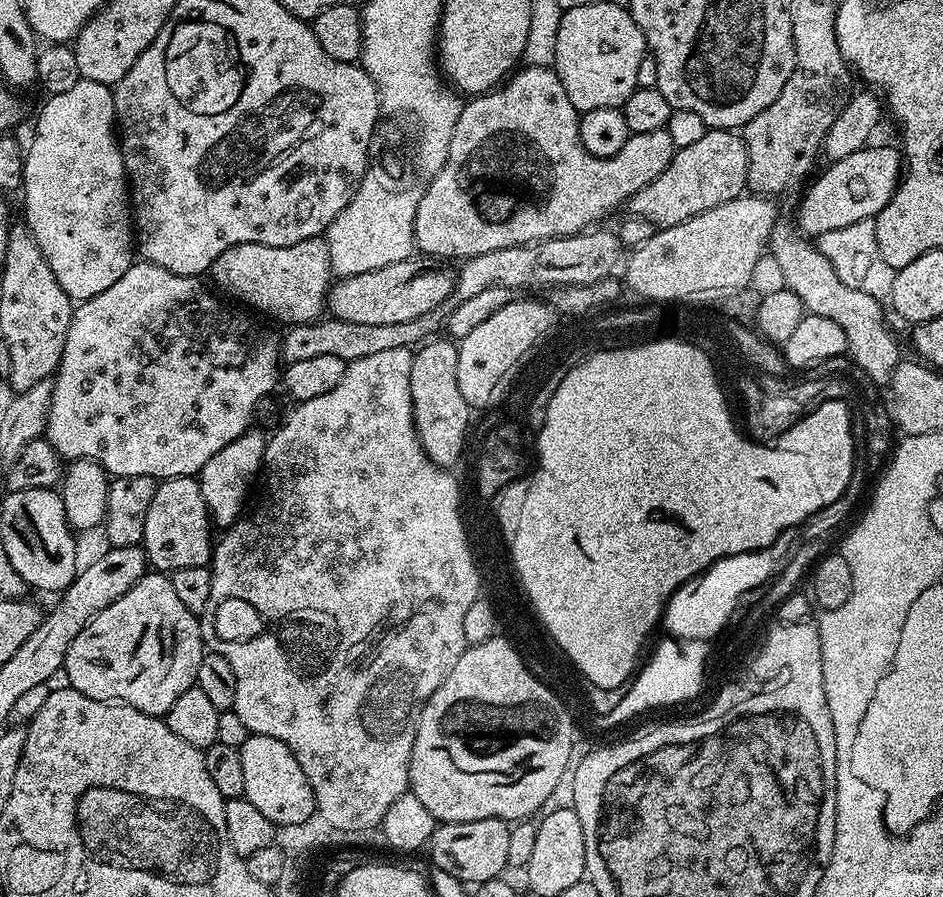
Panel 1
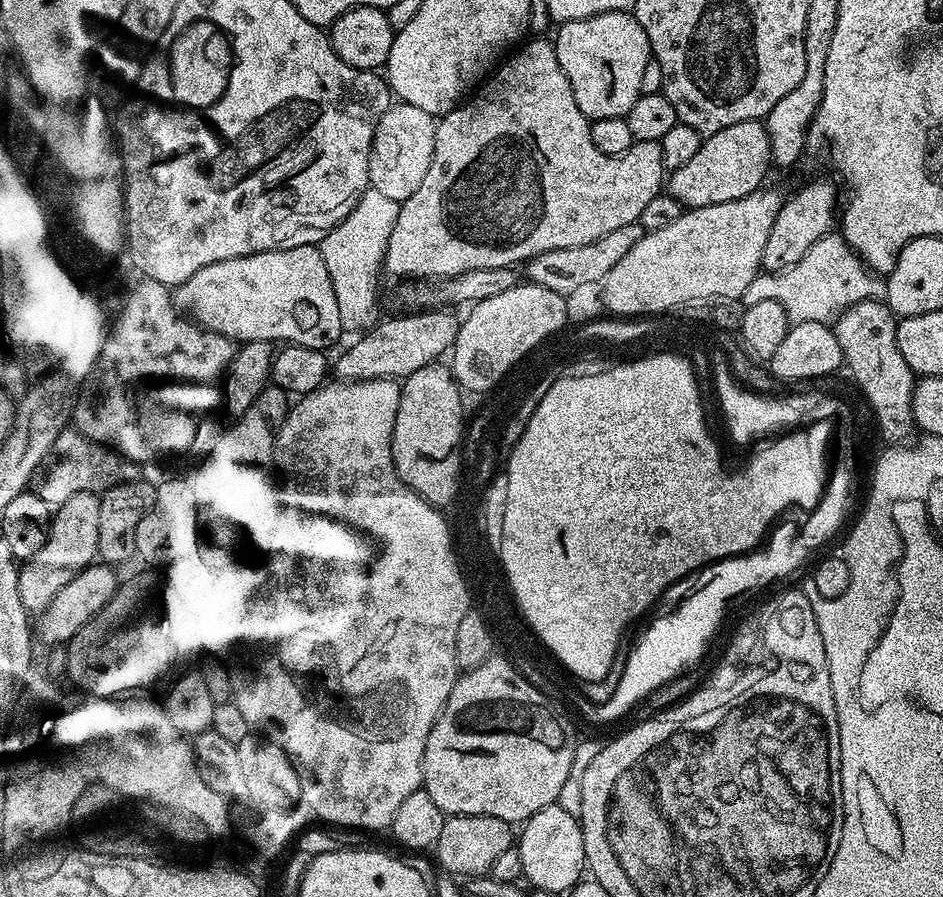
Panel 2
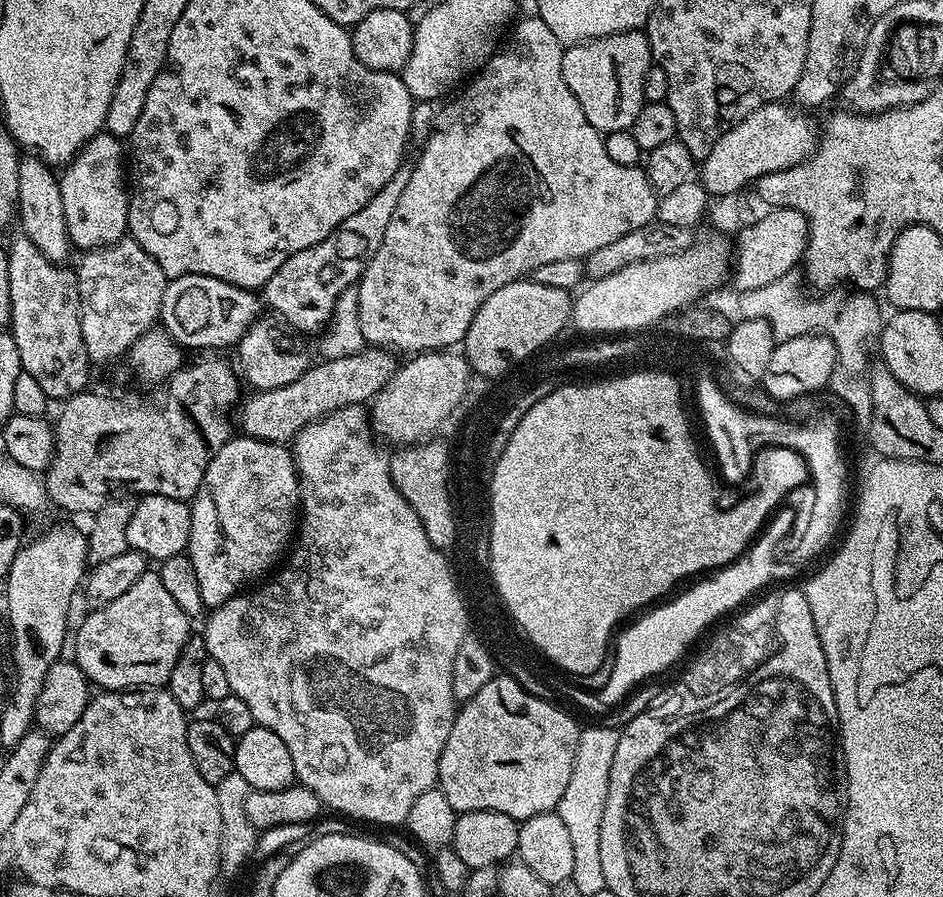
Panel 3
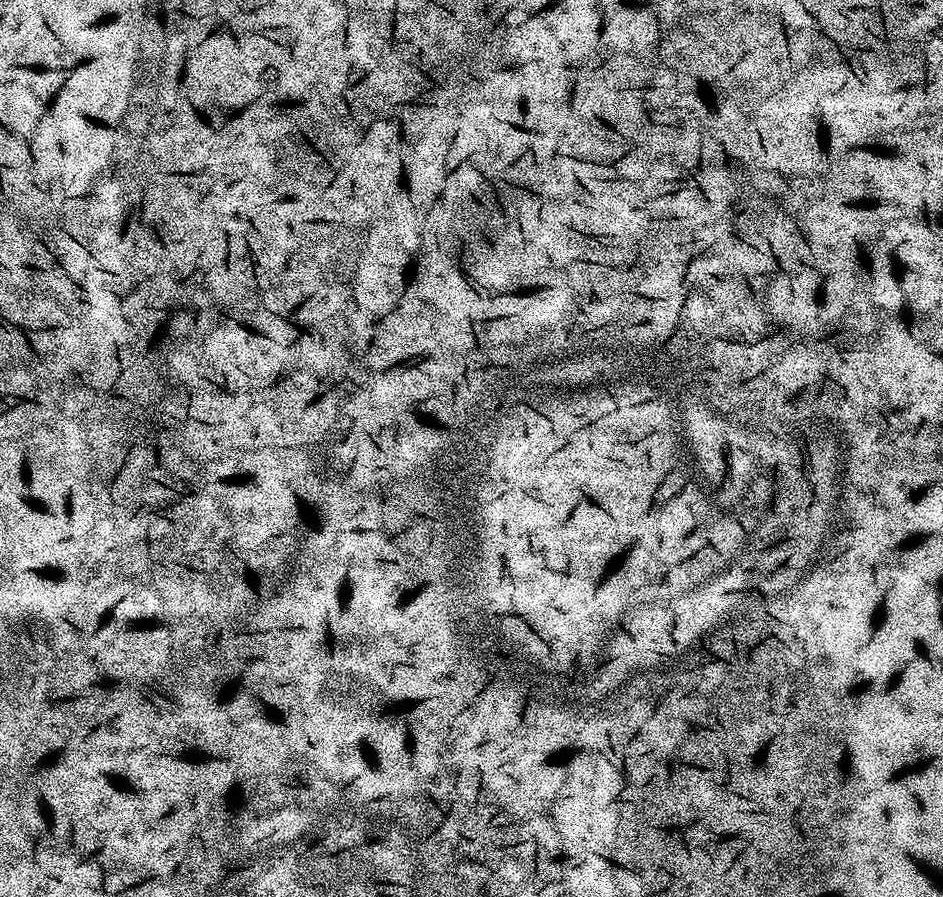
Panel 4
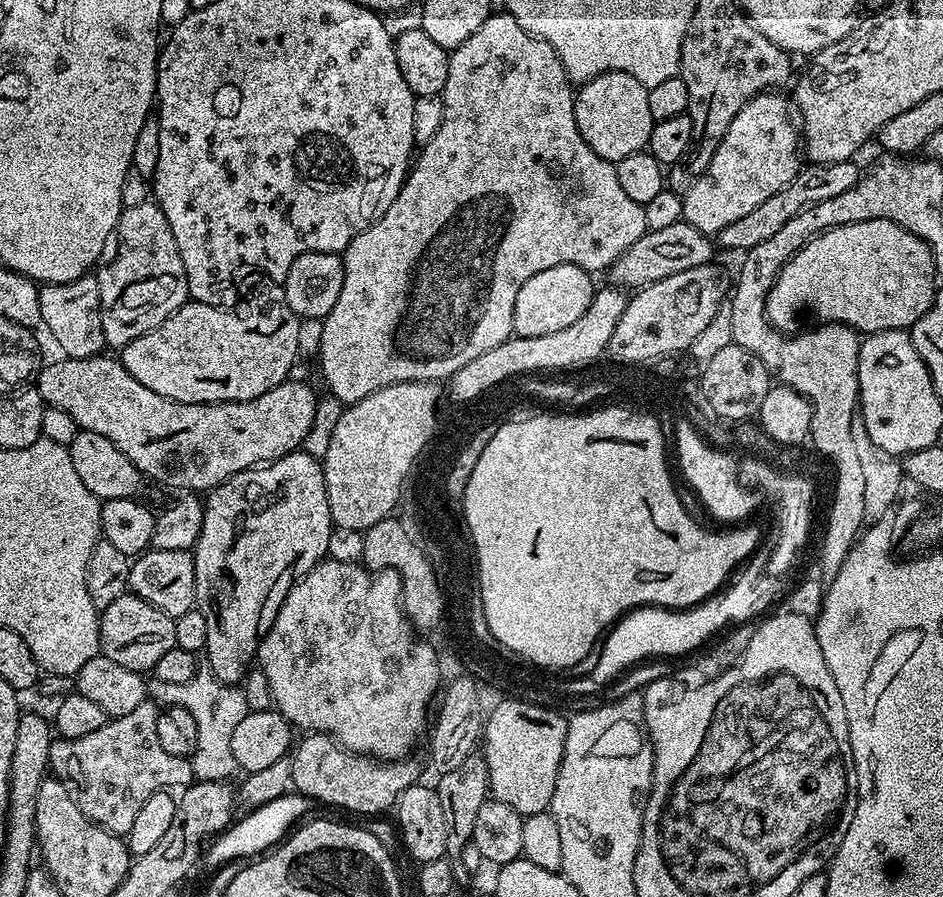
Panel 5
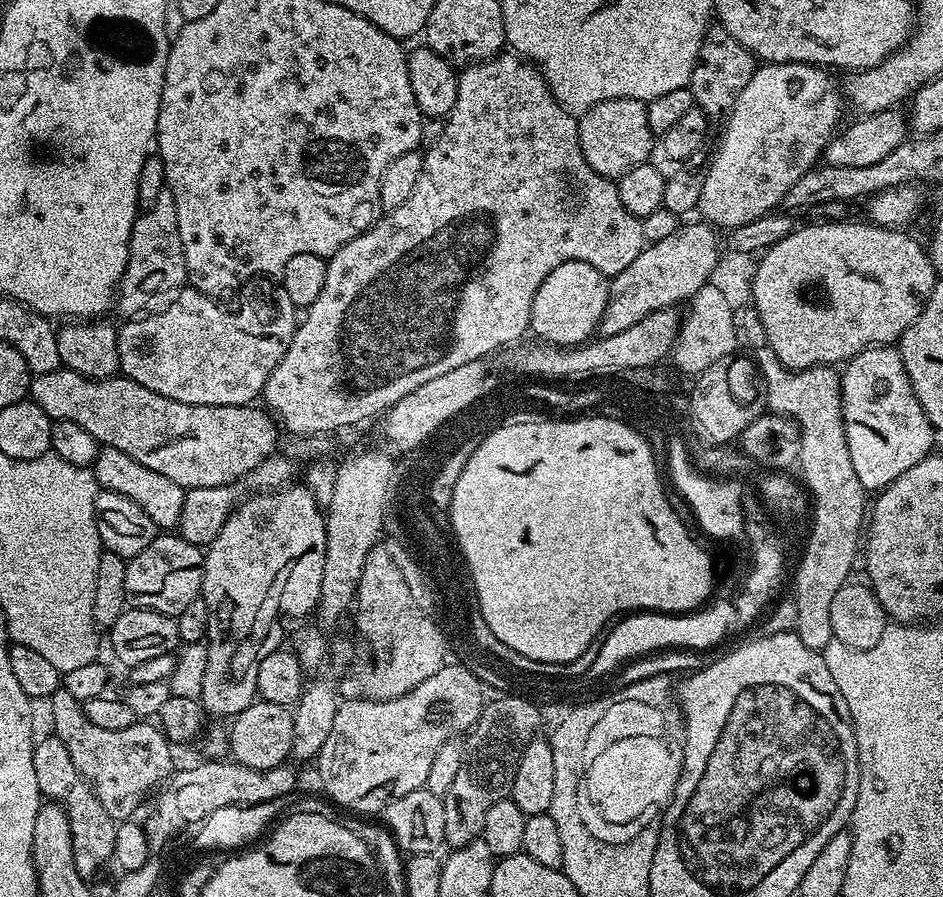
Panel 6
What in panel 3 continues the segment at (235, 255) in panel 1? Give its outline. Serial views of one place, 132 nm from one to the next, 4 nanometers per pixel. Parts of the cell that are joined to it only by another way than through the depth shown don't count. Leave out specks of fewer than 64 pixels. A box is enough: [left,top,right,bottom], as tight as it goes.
[160,166,410,350]

